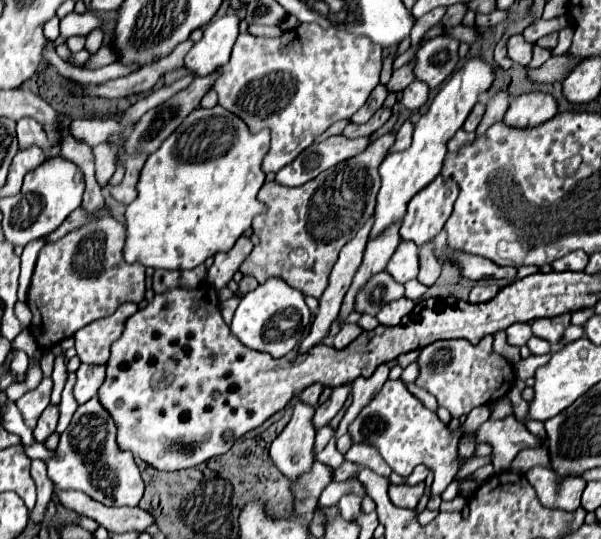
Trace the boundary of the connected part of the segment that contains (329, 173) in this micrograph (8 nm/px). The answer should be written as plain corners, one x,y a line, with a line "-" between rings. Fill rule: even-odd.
394,132
380,136
364,152
320,172
314,180
302,186
288,188
276,182
266,182
258,192
258,200
266,206
266,212
256,216
252,224
254,234
260,236
260,246
254,246
242,262
240,272
254,276
258,284
264,284
268,278
284,278
288,286
300,290
304,296
320,298
328,286
328,276
338,260
338,252
374,214
376,192
380,188
378,166
394,144
394,138
-
294,248
308,252
304,266
296,268
290,264
288,254

